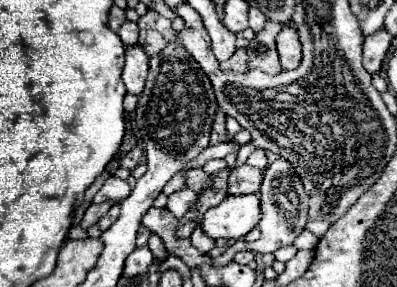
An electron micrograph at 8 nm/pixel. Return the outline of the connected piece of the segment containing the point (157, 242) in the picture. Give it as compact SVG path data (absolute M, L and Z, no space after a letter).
M154 233L150 236L148 240L148 247L152 251L153 255L155 257L158 257L162 261L165 260L168 256L168 252L165 249L163 241L158 235Z

